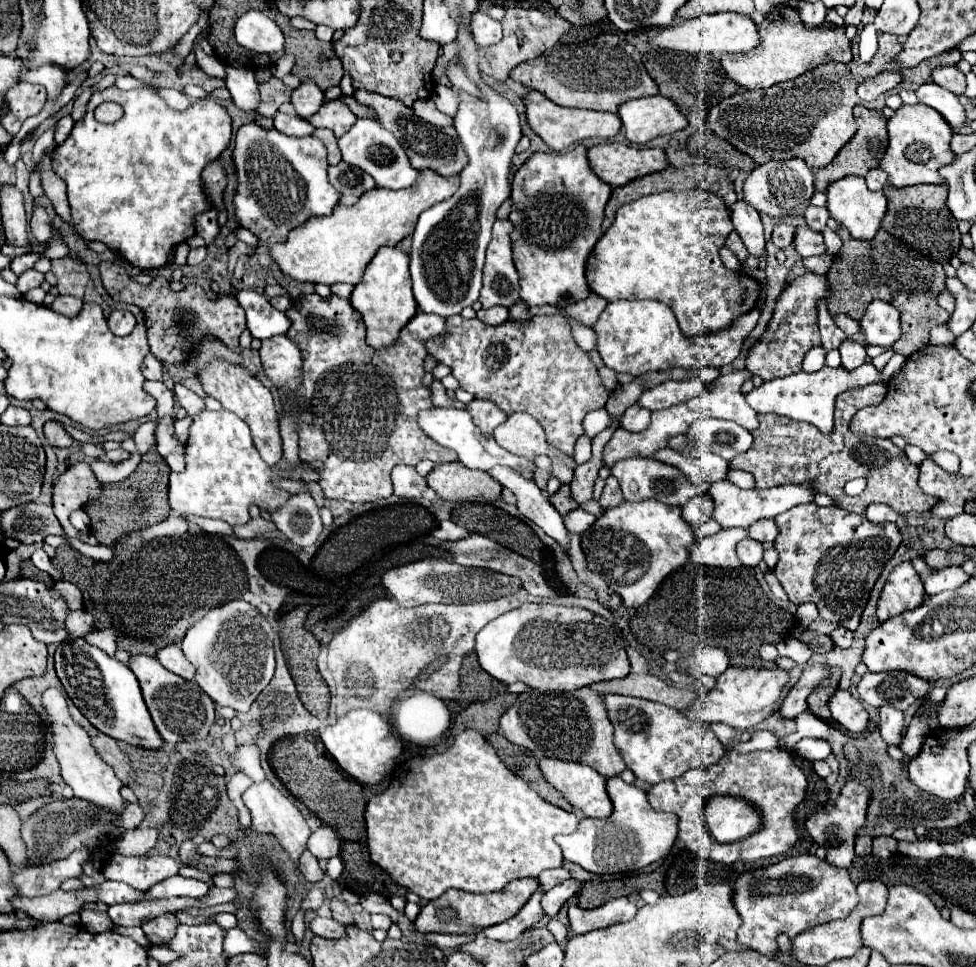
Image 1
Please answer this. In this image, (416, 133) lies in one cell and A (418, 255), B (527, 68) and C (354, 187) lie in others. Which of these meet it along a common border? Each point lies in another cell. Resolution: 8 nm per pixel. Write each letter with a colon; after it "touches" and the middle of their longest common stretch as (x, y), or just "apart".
A: touches (463, 148)
B: apart
C: apart

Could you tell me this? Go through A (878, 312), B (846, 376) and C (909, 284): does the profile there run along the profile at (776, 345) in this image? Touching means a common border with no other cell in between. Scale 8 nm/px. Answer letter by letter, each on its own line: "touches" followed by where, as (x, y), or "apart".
A: apart
B: touches (784, 376)
C: touches (828, 286)

